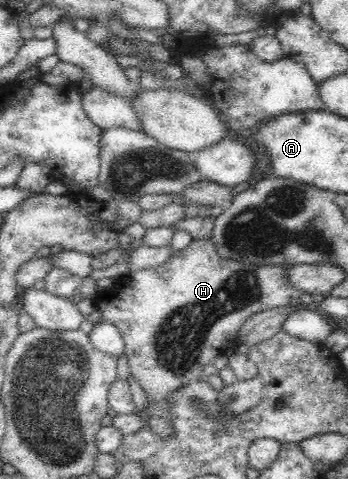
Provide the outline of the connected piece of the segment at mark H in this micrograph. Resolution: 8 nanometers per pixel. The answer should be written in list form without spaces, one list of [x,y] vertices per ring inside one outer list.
[[[212,238],[206,239],[192,239],[190,243],[181,250],[172,251],[170,257],[158,265],[158,267],[151,267],[148,269],[139,269],[133,272],[128,272],[127,274],[121,275],[116,278],[114,284],[104,290],[98,290],[98,294],[93,300],[95,303],[95,309],[102,313],[102,321],[113,323],[120,332],[122,339],[124,340],[124,352],[129,363],[129,373],[134,375],[138,383],[143,387],[145,394],[147,395],[147,401],[150,402],[149,412],[147,413],[148,419],[147,423],[152,428],[152,431],[156,432],[156,435],[160,437],[168,437],[172,433],[172,422],[170,422],[170,409],[168,403],[166,403],[166,397],[176,391],[178,387],[186,385],[188,381],[194,381],[194,379],[202,378],[202,367],[204,365],[212,364],[214,357],[220,357],[220,355],[225,355],[227,351],[235,350],[238,347],[236,341],[236,331],[238,327],[246,321],[247,317],[254,315],[255,313],[279,308],[287,305],[297,305],[300,306],[306,300],[306,298],[299,293],[296,289],[293,289],[291,285],[286,284],[286,269],[289,266],[253,266],[250,263],[236,262],[230,259],[220,258],[218,252],[214,250],[212,246]]]

